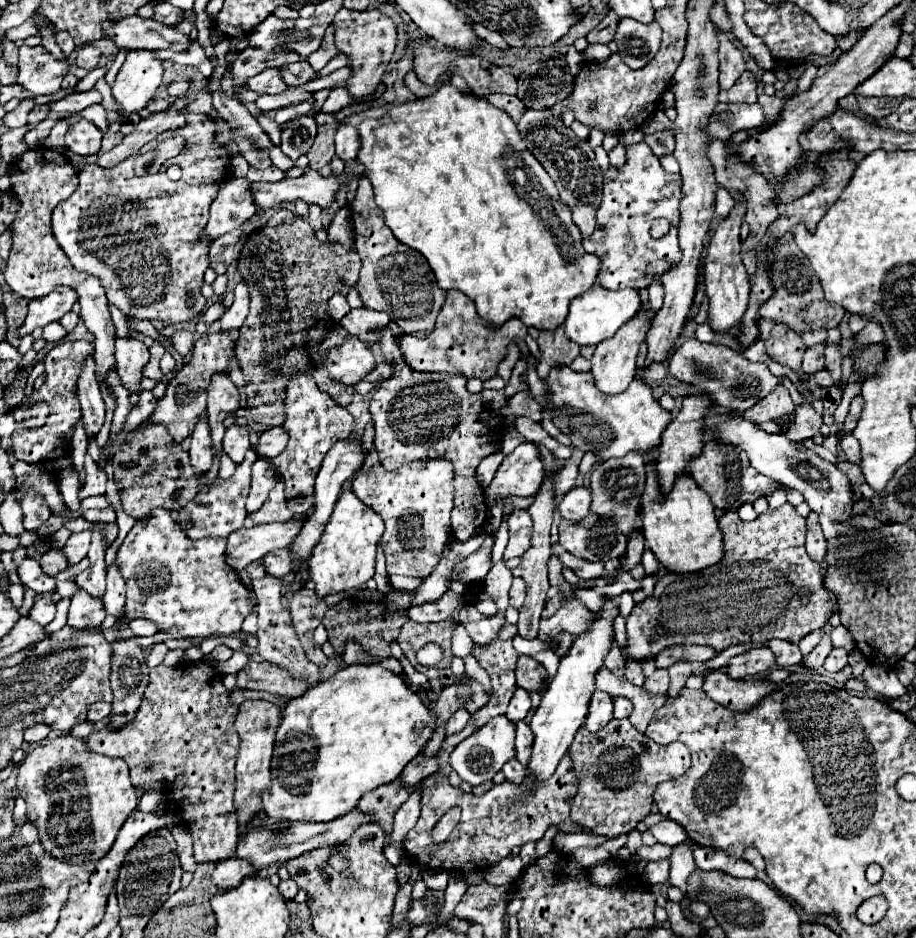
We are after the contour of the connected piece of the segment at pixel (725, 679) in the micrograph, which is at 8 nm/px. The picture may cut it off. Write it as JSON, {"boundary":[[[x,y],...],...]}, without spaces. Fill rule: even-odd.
{"boundary":[[[709,671],[703,683],[703,691],[709,699],[733,711],[749,711],[765,697],[765,693],[771,693],[773,689],[775,683],[767,683],[763,679],[733,681],[723,671]]]}

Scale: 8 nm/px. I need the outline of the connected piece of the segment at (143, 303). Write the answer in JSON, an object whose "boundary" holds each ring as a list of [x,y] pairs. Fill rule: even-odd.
{"boundary":[[[191,114],[184,127],[174,130],[174,134],[181,134],[187,141],[187,147],[173,159],[183,171],[179,181],[171,181],[165,169],[149,179],[137,177],[133,171],[133,157],[127,157],[111,169],[91,163],[79,171],[77,191],[53,209],[51,229],[71,265],[77,271],[95,275],[105,287],[107,299],[127,317],[183,323],[203,311],[205,297],[199,289],[203,273],[209,267],[209,241],[199,241],[199,233],[209,219],[209,205],[219,193],[221,179],[231,175],[227,149],[215,147],[213,143],[215,129],[217,127],[206,114]]]}

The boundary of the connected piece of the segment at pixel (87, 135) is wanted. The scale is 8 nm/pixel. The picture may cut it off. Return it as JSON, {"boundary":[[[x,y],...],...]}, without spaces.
{"boundary":[[[79,119],[75,123],[69,125],[69,131],[65,135],[65,145],[79,155],[93,155],[99,151],[101,147],[101,137],[103,131],[97,129],[91,121],[87,119]]]}

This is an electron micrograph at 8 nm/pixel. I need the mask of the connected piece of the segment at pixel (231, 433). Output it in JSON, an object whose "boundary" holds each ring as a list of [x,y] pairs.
{"boundary":[[[243,425],[227,427],[225,437],[223,437],[223,451],[233,459],[233,463],[241,463],[249,447],[251,447],[251,443],[249,443],[247,427],[243,427]]]}

